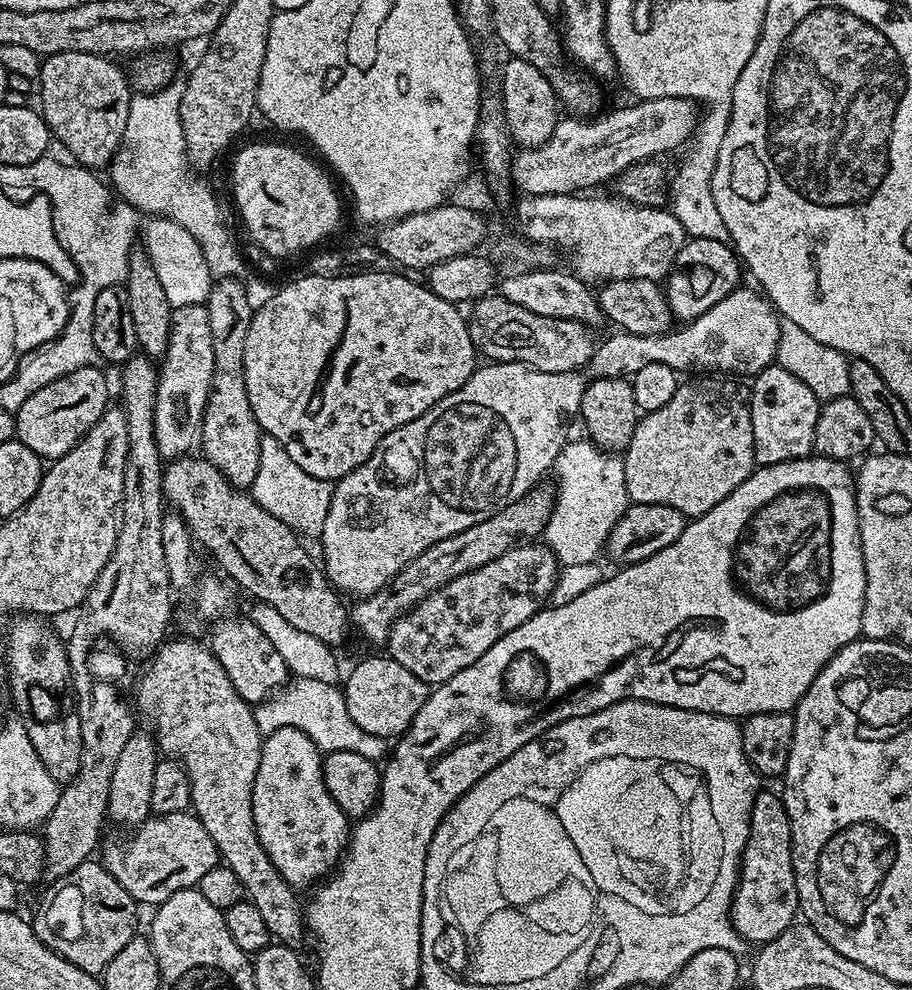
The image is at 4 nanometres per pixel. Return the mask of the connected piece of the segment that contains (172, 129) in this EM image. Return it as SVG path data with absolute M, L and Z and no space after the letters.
M173 80L167 87L154 93L135 93L130 102L129 117L126 120L123 143L130 156L122 159L122 156L113 157L108 167L108 177L113 193L121 200L127 202L139 213L147 215L165 216L190 230L190 234L200 244L202 254L207 262L208 269L215 279L231 279L239 277L243 270L243 255L239 254L236 244L230 234L229 228L224 222L222 210L207 182L202 178L196 178L190 169L187 157L185 135L181 122L181 100L185 83Z

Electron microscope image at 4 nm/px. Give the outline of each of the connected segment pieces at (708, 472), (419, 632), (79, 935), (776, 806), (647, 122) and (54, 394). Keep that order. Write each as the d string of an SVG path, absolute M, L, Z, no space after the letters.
M716 374L701 376L704 376L701 380L677 383L674 398L670 398L662 410L643 413L637 419L634 434L622 456L626 490L632 504L670 506L686 518L695 518L706 514L706 510L714 510L714 506L718 506L726 494L738 490L757 467L750 396L745 385L743 388L736 378L721 378Z
M543 543L517 544L494 562L432 591L405 616L399 616L386 641L387 655L422 678L424 684L444 684L494 646L490 632L510 634L545 607L544 599L556 584L556 568L556 556Z
M89 858L85 864L74 866L74 870L70 870L70 874L66 874L61 880L55 881L51 887L52 889L45 894L44 901L41 902L40 909L36 912L36 917L31 917L30 920L32 929L36 931L36 937L51 952L58 953L62 958L66 958L66 962L78 966L83 972L103 973L104 967L110 962L110 958L114 958L114 954L118 954L118 950L122 950L122 946L126 946L126 942L130 942L132 937L137 935L136 911L138 911L138 905L136 901L104 869L103 863L96 861L95 864L95 859L92 858Z
M757 791L750 810L750 834L740 856L740 875L732 896L732 929L749 945L763 946L797 919L798 886L792 861L792 831L783 799L772 792Z
M654 98L653 100L637 99L629 108L616 108L613 112L605 111L595 118L557 119L554 134L537 148L526 148L517 151L512 158L512 183L521 188L524 196L545 196L546 194L573 194L592 190L595 184L613 181L628 167L645 160L663 157L663 152L683 149L700 121L701 109L695 100L686 98Z
M93 366L74 370L42 386L42 390L34 390L34 394L30 394L30 398L26 398L26 402L15 409L15 439L30 446L34 454L48 462L66 455L96 425L105 408L109 407L108 380L98 369Z

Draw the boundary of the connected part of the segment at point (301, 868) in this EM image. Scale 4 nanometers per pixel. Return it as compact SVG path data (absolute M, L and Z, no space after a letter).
M273 727L272 733L263 737L260 746L260 761L258 774L254 778L252 791L252 810L254 826L260 839L260 844L266 850L270 862L286 878L291 888L311 889L321 878L327 877L337 867L344 854L350 835L350 820L330 798L324 785L324 761L322 753L315 742L301 728Z

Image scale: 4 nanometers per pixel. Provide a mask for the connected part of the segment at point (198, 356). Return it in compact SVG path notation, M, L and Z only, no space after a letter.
M191 304L190 306L178 306L172 309L172 329L170 330L170 342L166 354L162 358L162 363L158 368L159 376L157 378L157 394L156 394L156 418L155 433L157 450L164 458L179 458L193 451L192 443L197 443L198 437L201 435L204 426L204 411L208 405L208 396L212 392L212 379L214 378L214 338L210 338L210 314L204 304Z

